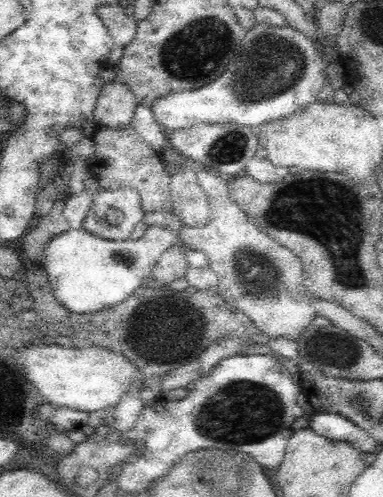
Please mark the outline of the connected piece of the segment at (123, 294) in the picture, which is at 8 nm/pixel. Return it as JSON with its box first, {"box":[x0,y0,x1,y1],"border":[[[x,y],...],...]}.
{"box":[44,225,178,312],"border":[[[149,225],[140,239],[120,241],[102,239],[83,227],[69,229],[47,245],[44,273],[58,304],[69,312],[102,311],[126,301],[143,286],[161,255],[176,243],[178,237],[171,228],[155,225]]]}

